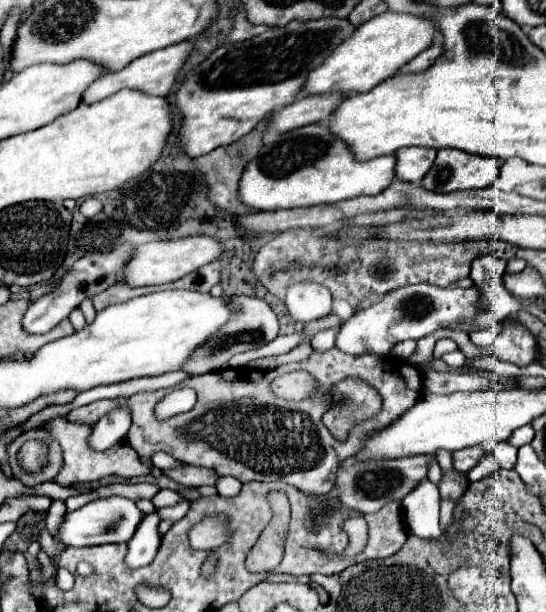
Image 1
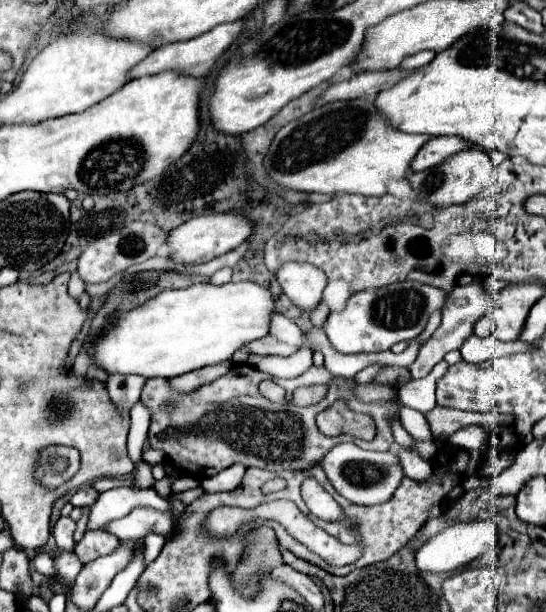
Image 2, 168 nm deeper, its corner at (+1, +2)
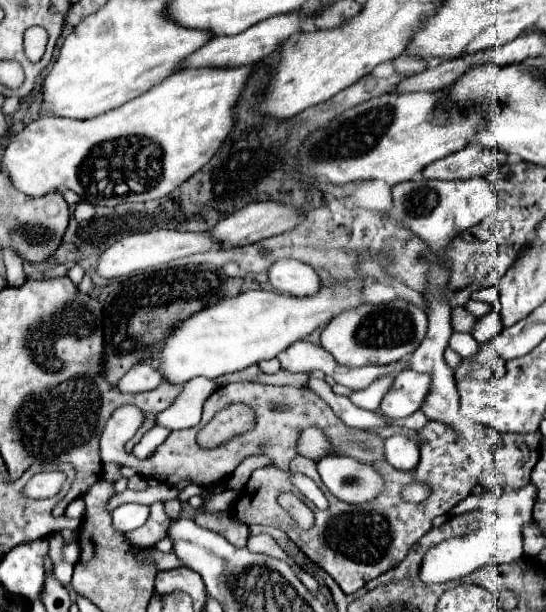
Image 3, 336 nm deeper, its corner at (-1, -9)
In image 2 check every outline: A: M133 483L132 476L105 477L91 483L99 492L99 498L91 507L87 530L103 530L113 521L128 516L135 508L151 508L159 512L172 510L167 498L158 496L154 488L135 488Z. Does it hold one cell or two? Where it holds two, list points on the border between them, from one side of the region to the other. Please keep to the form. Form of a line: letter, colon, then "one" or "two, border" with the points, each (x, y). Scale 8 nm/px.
A: two, border (131, 486), (115, 486), (99, 493)

